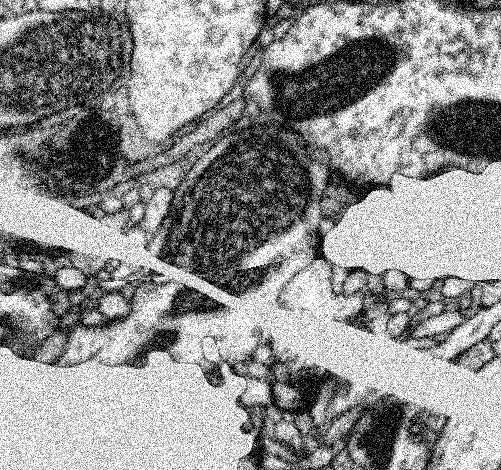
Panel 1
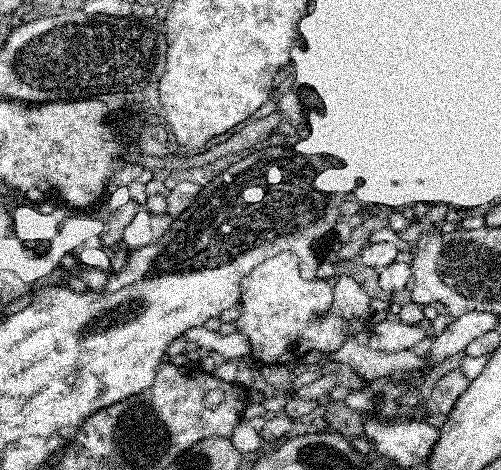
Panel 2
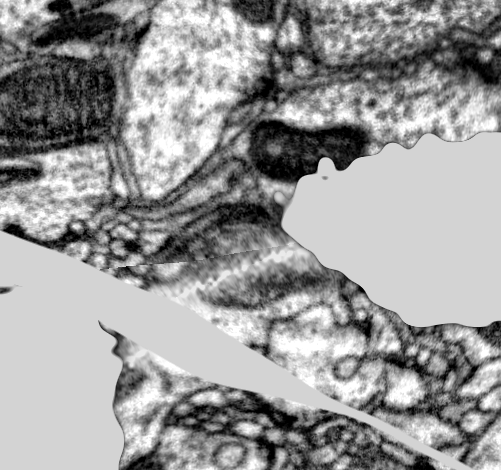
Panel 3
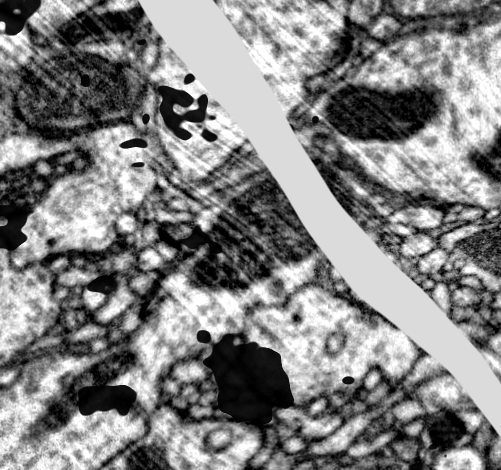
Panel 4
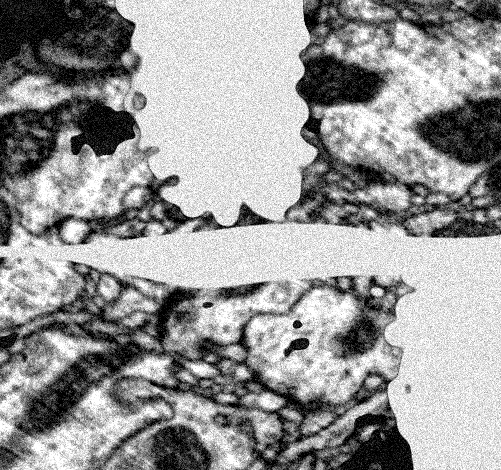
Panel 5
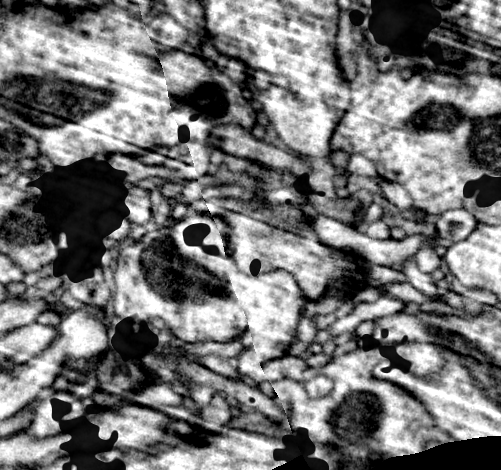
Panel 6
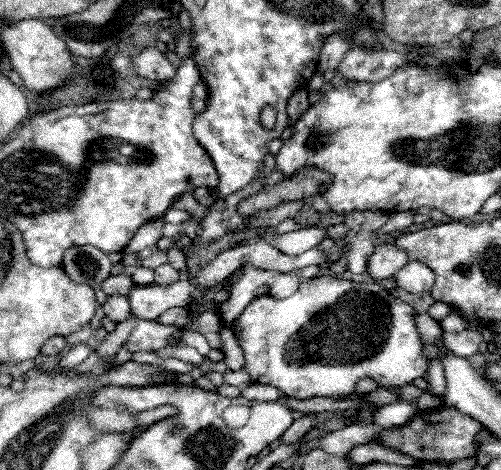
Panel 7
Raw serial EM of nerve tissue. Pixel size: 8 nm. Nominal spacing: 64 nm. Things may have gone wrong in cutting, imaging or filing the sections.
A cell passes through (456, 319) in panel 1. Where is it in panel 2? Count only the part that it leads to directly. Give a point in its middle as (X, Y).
(391, 337)

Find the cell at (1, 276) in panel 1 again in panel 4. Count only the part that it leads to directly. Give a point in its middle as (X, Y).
(72, 278)

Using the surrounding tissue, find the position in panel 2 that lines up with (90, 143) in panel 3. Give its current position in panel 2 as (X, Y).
(126, 94)

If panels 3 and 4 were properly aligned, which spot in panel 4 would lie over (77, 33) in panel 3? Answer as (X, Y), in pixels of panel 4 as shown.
(100, 29)

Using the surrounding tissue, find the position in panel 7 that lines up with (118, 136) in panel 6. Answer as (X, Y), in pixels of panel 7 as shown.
(405, 192)

